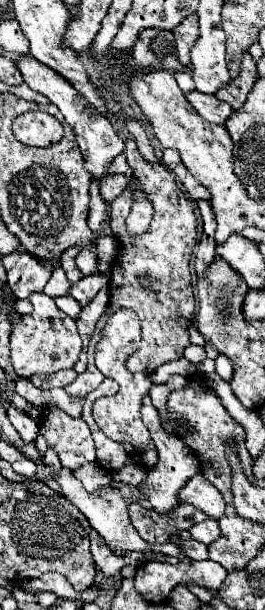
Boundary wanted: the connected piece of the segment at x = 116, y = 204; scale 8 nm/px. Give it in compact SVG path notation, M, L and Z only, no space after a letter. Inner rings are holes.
M133 139L127 141L123 153L125 153L125 157L129 161L129 167L131 167L131 181L125 187L125 191L115 201L111 201L111 205L109 205L109 221L107 221L107 227L111 229L111 235L119 243L117 257L113 261L113 269L111 269L111 281L109 281L109 295L111 295L111 299L109 299L109 305L107 305L105 313L99 317L99 321L95 325L95 331L91 335L91 341L89 341L89 347L87 347L87 371L81 373L75 383L71 383L69 387L65 387L65 391L69 395L75 395L75 397L85 397L95 387L99 387L99 383L103 381L103 375L99 373L99 369L95 369L95 345L101 339L101 329L105 327L105 321L117 309L123 309L123 307L133 309L139 315L139 319L141 319L143 345L141 345L141 349L135 351L135 355L131 355L127 359L127 369L133 371L133 373L135 371L141 371L141 373L149 373L151 375L159 365L183 357L183 349L189 345L189 333L187 333L187 329L191 327L191 323L195 319L195 297L193 297L191 273L189 273L189 259L191 259L191 253L193 253L193 247L195 247L195 233L197 233L197 217L193 213L193 205L185 197L183 189L179 187L179 183L175 181L175 177L171 175L171 171L167 167L159 165L159 163L145 161L141 157L141 153L137 151L137 145L135 145ZM133 181L141 183L141 187L145 189L145 193L147 193L147 197L149 197L149 201L153 205L151 227L145 233L141 233L141 235L129 235L127 233L127 225L125 225L125 219L129 215L129 207L133 203L133 197L131 197L133 195Z

